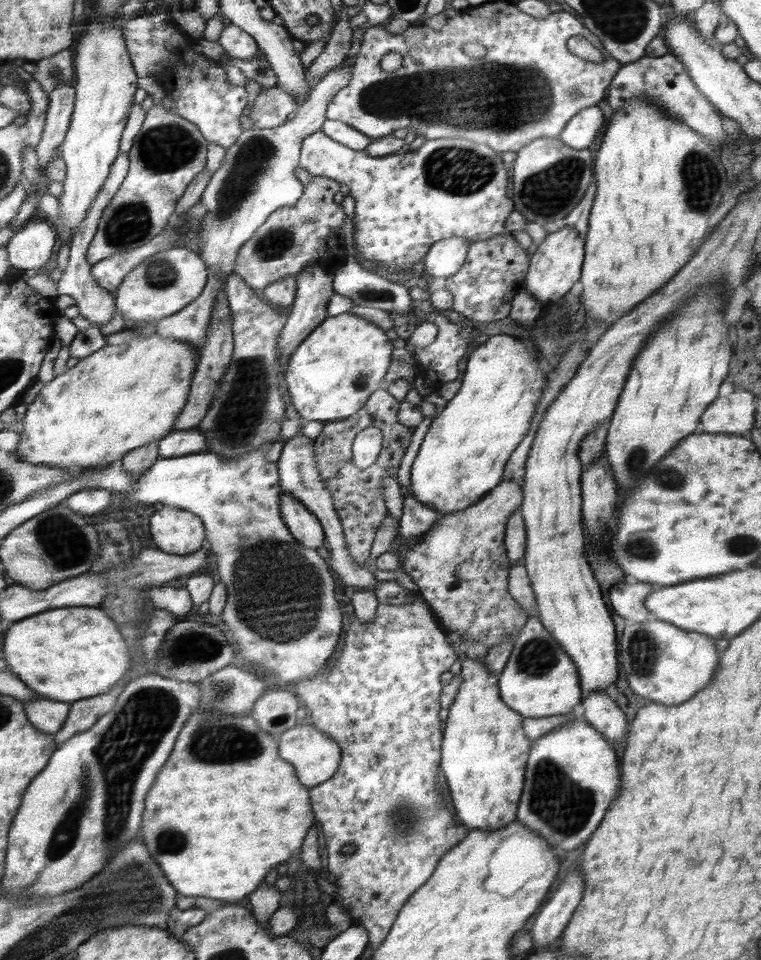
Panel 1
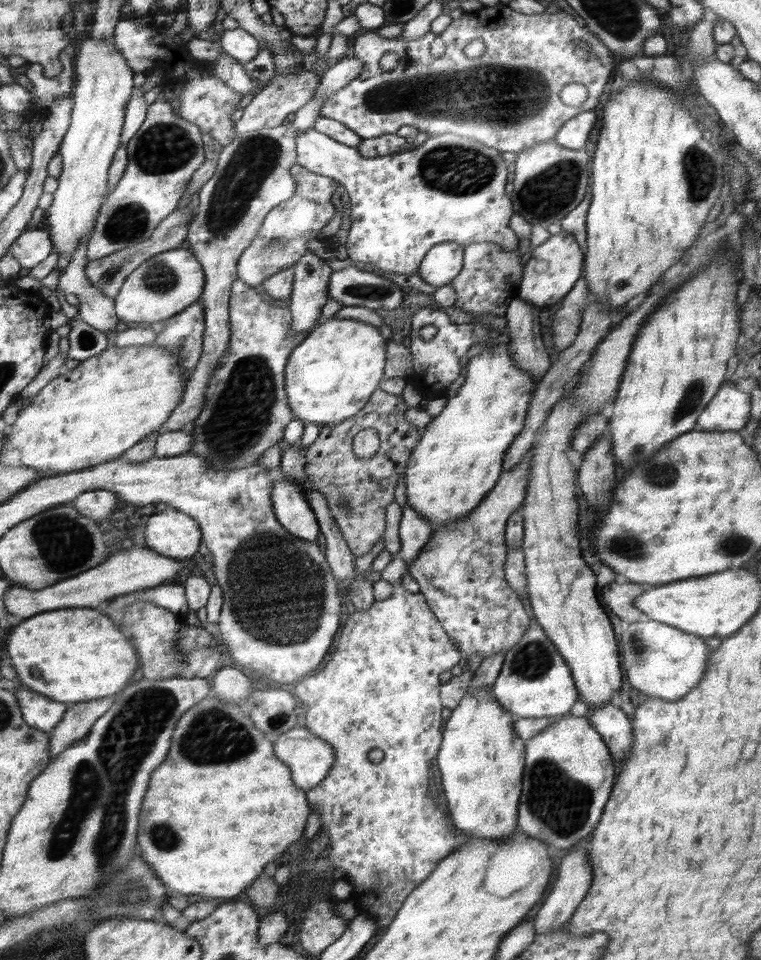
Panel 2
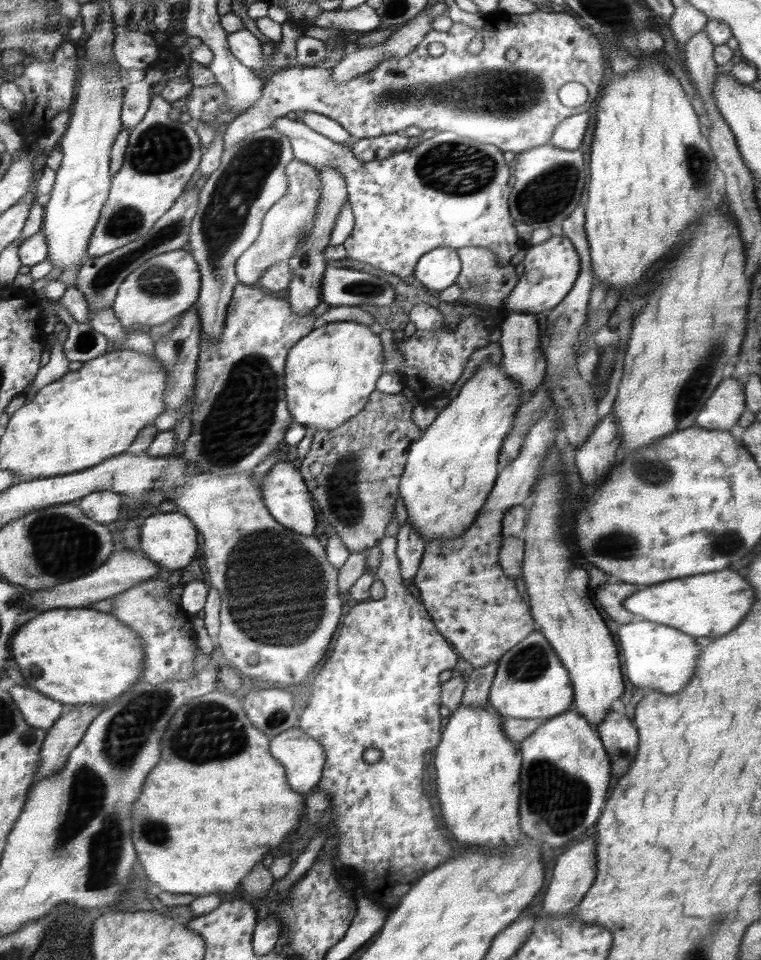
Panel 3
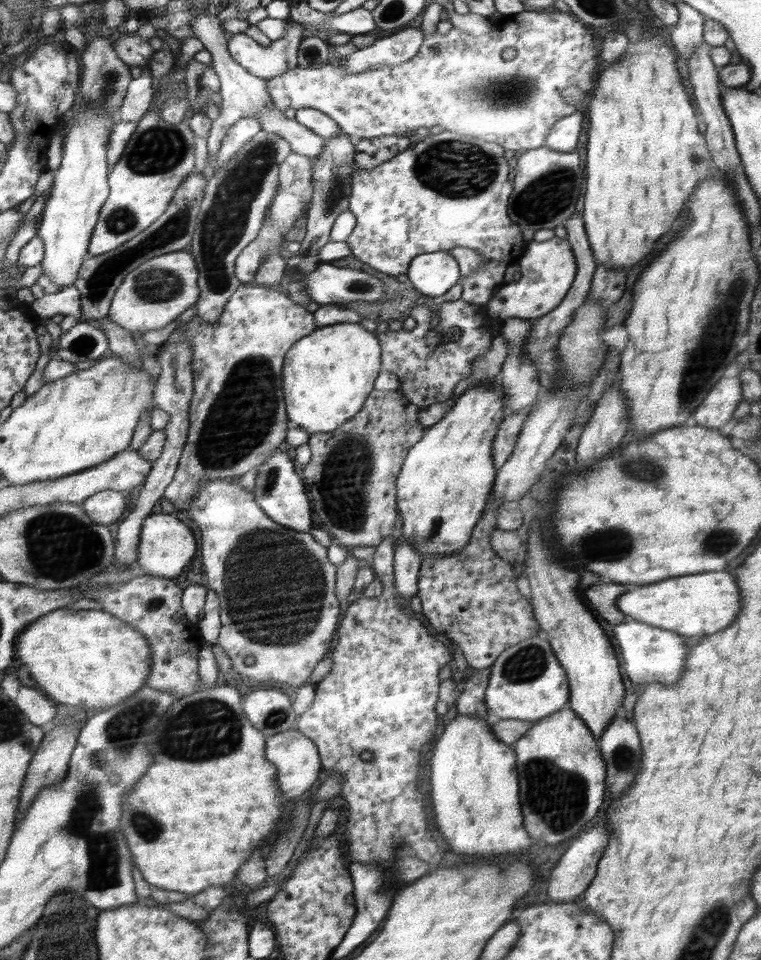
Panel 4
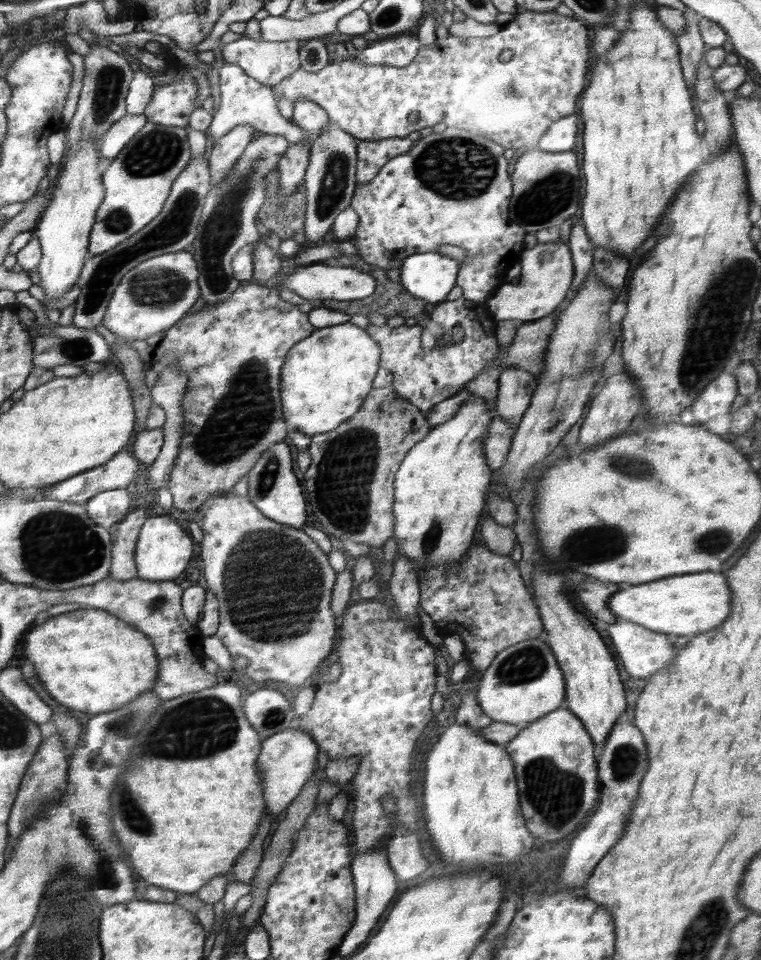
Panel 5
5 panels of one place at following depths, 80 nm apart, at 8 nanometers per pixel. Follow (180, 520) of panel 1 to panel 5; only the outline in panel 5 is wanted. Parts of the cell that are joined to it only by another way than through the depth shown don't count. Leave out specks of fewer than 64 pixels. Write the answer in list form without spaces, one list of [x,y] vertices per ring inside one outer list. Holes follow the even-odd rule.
[[[163,512],[149,514],[141,526],[135,548],[137,576],[149,581],[172,581],[180,576],[192,558],[192,538],[184,532],[178,519]]]

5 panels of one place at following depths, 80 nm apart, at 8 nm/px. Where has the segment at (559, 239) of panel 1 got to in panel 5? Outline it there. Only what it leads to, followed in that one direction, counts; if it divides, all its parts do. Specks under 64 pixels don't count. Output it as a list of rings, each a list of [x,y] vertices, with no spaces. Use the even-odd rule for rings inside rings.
[[[562,240],[538,243],[525,249],[520,257],[521,275],[512,282],[502,285],[486,303],[490,312],[498,321],[513,320],[515,322],[530,322],[544,319],[566,298],[566,292],[572,290],[570,282],[576,278],[576,266],[570,258],[569,246]]]

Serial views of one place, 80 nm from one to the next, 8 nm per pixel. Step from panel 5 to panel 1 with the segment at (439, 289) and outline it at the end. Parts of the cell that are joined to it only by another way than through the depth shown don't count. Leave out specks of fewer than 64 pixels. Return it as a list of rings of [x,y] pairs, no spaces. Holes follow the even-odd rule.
[[[453,236],[434,243],[432,250],[421,261],[425,264],[425,271],[433,278],[450,278],[461,270],[465,259],[468,258],[470,242],[467,238]]]

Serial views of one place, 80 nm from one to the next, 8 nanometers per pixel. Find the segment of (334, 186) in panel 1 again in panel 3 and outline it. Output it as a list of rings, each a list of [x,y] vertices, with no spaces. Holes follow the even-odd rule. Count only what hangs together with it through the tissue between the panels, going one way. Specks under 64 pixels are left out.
[[[296,156],[285,168],[285,172],[288,174],[289,190],[276,204],[270,207],[256,242],[237,260],[237,279],[242,284],[256,285],[270,266],[295,256],[300,240],[306,240],[311,233],[317,206],[321,200],[320,173],[313,165],[308,164],[305,160],[298,160]],[[300,232],[304,232],[303,237],[300,236]]]

